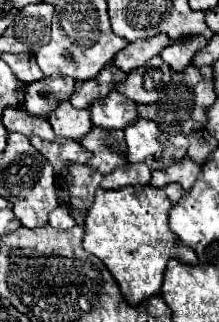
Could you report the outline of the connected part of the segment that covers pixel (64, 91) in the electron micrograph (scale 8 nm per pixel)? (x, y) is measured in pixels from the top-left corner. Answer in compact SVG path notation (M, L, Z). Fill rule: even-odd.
M59 75L45 77L41 81L27 85L23 109L31 115L47 117L51 111L59 107L59 103L67 101L73 95L73 91L75 91L73 79L63 79Z

